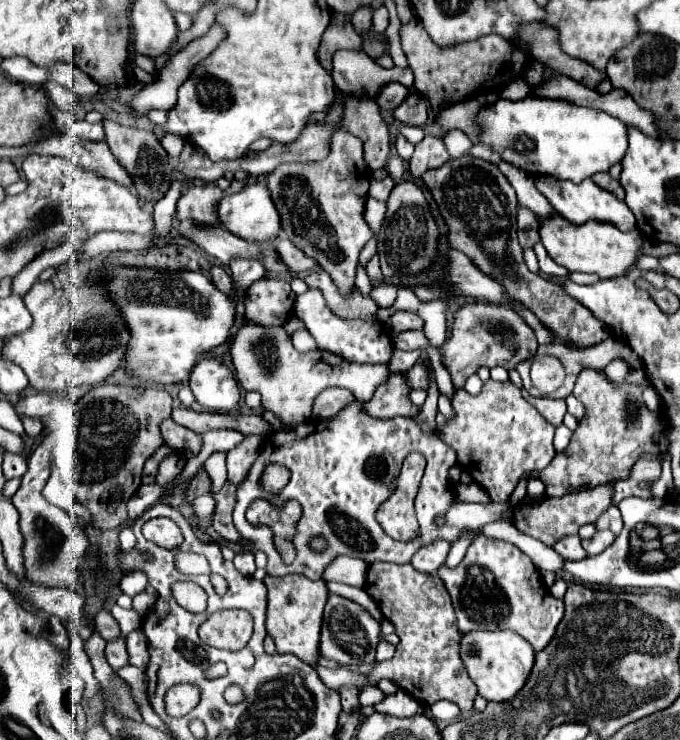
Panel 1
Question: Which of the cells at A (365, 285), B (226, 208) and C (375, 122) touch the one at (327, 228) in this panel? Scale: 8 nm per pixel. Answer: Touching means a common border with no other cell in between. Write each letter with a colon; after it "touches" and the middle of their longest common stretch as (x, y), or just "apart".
A: touches (355, 276)
B: touches (275, 206)
C: touches (362, 145)

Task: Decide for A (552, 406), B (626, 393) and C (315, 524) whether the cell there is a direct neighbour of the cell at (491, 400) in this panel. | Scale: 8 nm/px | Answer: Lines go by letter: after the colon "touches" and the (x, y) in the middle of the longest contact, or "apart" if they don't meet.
A: touches (538, 411)
B: touches (546, 466)
C: touches (450, 447)

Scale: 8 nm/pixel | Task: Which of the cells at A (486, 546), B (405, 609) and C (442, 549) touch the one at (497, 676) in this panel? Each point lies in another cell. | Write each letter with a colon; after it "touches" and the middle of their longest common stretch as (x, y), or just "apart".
A: touches (502, 630)
B: touches (465, 667)
C: apart

